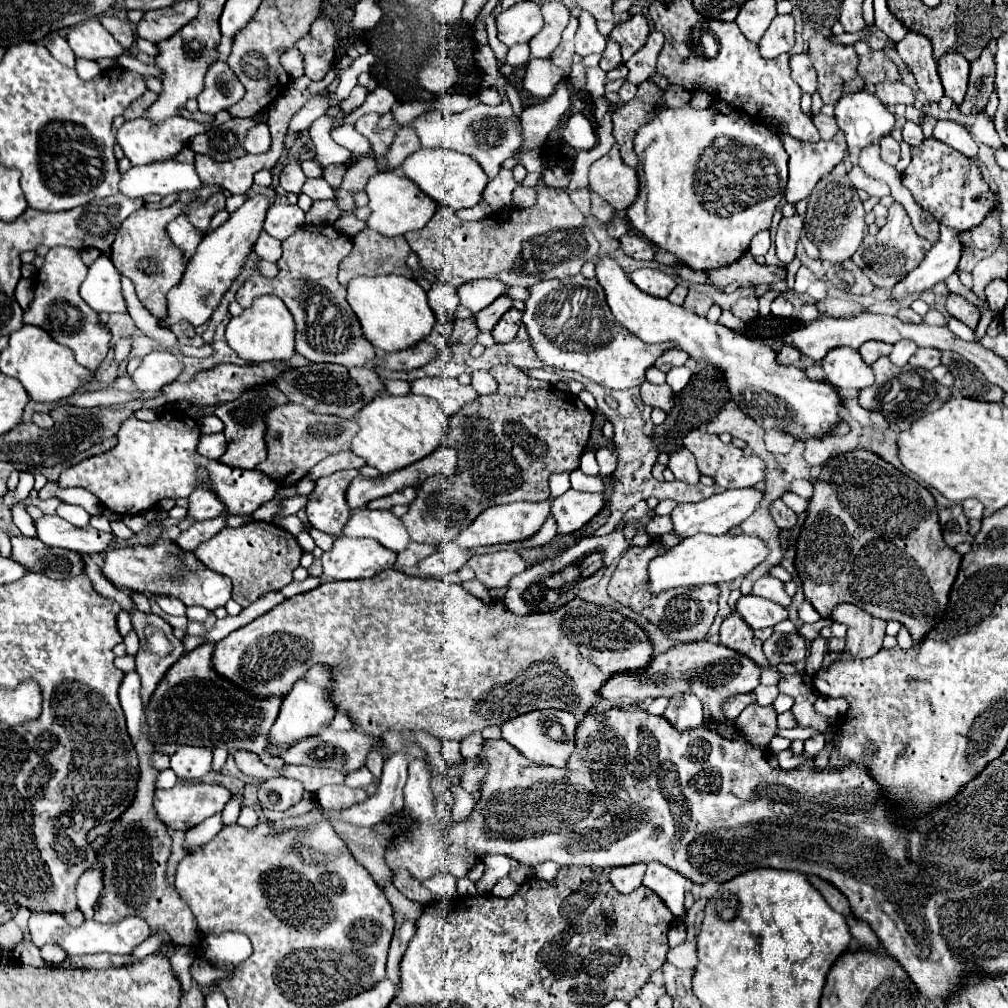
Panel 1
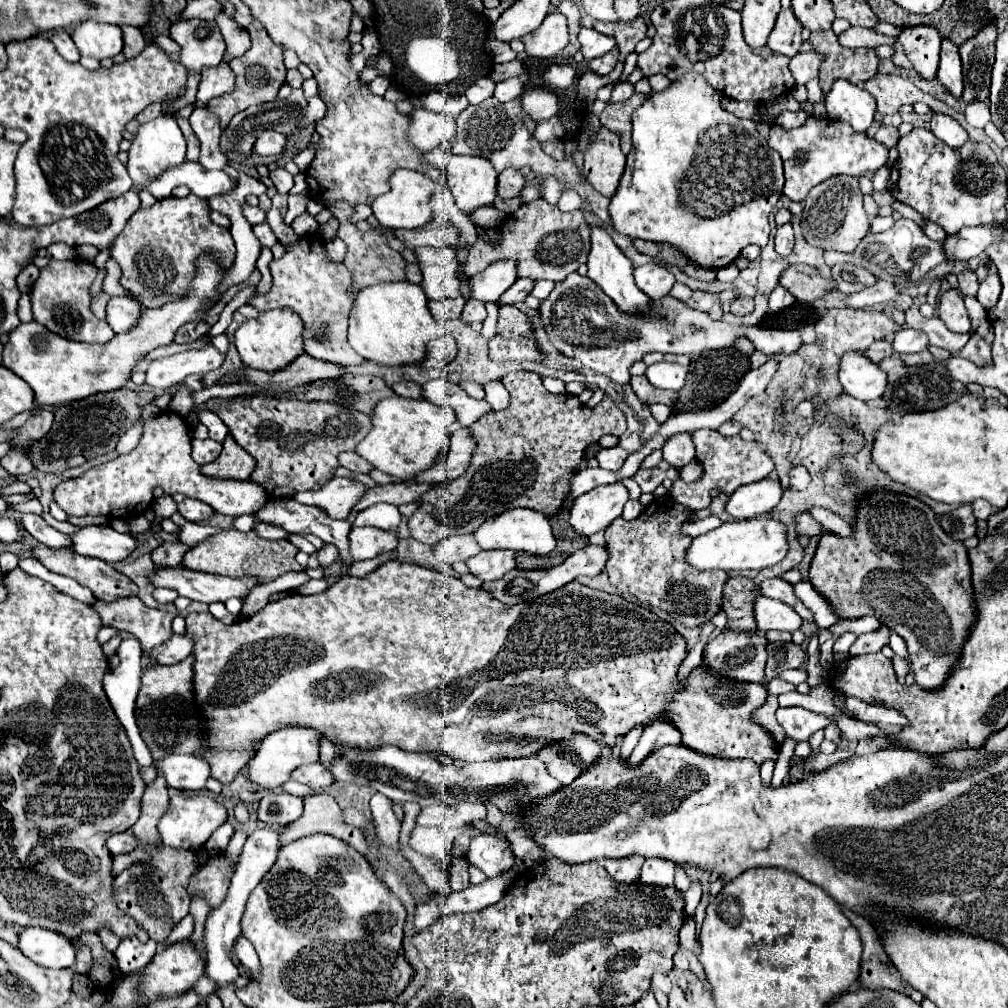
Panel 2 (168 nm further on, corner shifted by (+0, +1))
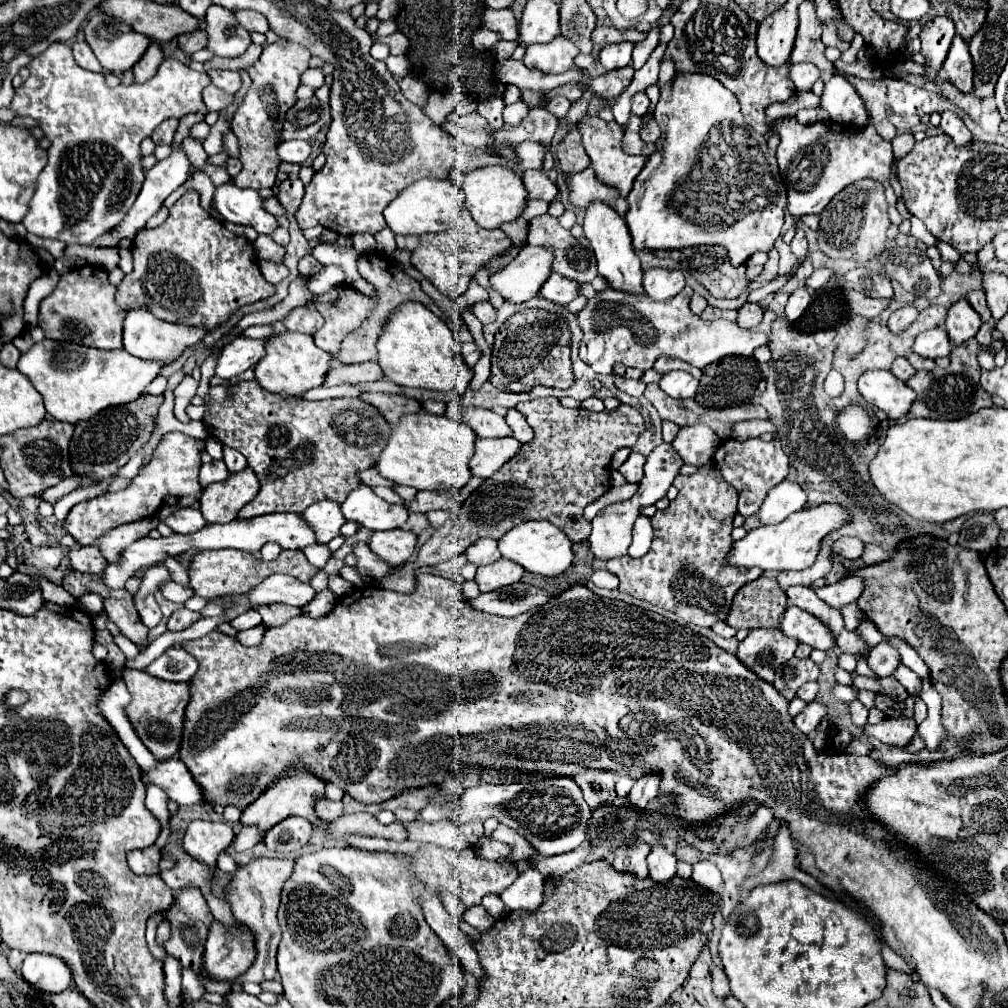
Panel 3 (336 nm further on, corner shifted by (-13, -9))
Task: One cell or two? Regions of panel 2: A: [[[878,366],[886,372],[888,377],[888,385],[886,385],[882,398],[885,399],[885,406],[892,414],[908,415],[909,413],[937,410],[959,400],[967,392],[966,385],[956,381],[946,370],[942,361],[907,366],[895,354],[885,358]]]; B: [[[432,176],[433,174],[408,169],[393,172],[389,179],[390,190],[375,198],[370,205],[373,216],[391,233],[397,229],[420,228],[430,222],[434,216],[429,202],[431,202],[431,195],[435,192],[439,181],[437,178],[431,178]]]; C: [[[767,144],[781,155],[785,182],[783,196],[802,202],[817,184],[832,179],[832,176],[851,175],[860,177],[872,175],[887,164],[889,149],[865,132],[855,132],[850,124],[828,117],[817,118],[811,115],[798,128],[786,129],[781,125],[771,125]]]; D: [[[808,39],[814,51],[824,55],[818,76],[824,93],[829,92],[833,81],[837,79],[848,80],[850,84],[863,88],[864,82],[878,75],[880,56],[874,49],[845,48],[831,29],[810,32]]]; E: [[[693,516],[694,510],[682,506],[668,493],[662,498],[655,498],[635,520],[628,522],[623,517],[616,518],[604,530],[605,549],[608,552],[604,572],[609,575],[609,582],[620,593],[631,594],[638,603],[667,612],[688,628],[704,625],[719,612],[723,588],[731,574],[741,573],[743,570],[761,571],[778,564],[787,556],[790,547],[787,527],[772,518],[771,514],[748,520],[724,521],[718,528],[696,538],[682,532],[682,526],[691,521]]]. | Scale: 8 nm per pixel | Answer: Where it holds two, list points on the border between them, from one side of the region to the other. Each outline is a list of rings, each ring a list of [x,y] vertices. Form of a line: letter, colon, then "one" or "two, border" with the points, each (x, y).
A: one
B: one
C: one
D: one
E: two, border (692, 538), (686, 549), (685, 558), (693, 566), (702, 570), (728, 570), (731, 573)

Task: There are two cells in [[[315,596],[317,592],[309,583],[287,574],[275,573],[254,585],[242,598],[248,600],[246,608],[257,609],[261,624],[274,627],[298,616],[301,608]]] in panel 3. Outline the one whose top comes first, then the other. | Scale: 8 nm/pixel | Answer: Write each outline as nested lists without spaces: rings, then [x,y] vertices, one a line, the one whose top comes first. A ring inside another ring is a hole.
[[[278,573],[268,576],[251,590],[244,593],[243,600],[248,600],[249,609],[258,609],[259,606],[286,604],[302,608],[310,602],[317,592],[309,583],[301,582],[293,576]]]
[[[281,603],[259,606],[257,609],[261,624],[265,625],[265,627],[280,626],[288,622],[290,618],[298,616],[301,612],[301,608]]]

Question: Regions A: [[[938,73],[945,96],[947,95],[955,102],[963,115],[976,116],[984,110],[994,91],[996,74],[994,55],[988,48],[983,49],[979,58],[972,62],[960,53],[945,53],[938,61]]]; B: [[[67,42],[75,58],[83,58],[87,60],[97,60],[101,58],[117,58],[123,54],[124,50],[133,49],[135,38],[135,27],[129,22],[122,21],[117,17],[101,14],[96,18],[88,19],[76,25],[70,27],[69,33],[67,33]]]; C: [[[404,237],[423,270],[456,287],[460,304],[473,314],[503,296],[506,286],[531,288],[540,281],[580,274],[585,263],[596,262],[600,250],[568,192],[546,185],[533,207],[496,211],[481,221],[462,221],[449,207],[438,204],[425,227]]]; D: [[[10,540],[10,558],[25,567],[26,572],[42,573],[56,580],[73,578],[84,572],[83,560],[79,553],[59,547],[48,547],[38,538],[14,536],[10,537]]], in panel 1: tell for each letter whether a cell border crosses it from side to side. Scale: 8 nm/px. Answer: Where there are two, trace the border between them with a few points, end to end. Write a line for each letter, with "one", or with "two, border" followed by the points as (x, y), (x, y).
A: two, border (970, 62), (967, 89), (963, 100), (957, 105)
B: two, border (96, 17), (110, 33), (124, 49)
C: two, border (506, 285), (496, 278), (477, 278), (468, 280), (456, 288)
D: one

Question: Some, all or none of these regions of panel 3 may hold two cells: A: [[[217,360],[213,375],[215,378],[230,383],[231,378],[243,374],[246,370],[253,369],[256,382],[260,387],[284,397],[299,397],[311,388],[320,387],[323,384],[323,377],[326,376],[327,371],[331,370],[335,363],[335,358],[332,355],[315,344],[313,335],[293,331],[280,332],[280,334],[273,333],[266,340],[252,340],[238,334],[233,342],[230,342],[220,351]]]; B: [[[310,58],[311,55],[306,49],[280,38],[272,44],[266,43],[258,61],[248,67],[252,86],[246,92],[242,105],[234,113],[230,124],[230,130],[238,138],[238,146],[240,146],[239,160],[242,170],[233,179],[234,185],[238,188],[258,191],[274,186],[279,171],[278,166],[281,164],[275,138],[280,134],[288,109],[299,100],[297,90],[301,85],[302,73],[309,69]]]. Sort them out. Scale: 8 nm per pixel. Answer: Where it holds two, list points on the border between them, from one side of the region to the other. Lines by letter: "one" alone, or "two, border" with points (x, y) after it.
A: two, border (265, 340), (264, 353), (253, 368)
B: one

